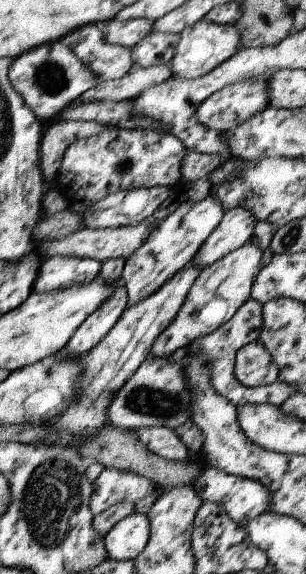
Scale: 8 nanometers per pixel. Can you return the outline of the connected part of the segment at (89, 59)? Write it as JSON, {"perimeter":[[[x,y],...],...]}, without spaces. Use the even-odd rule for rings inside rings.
{"perimeter":[[[99,24],[79,27],[60,41],[97,75],[99,83],[124,77],[134,65],[131,48],[108,43]]]}

